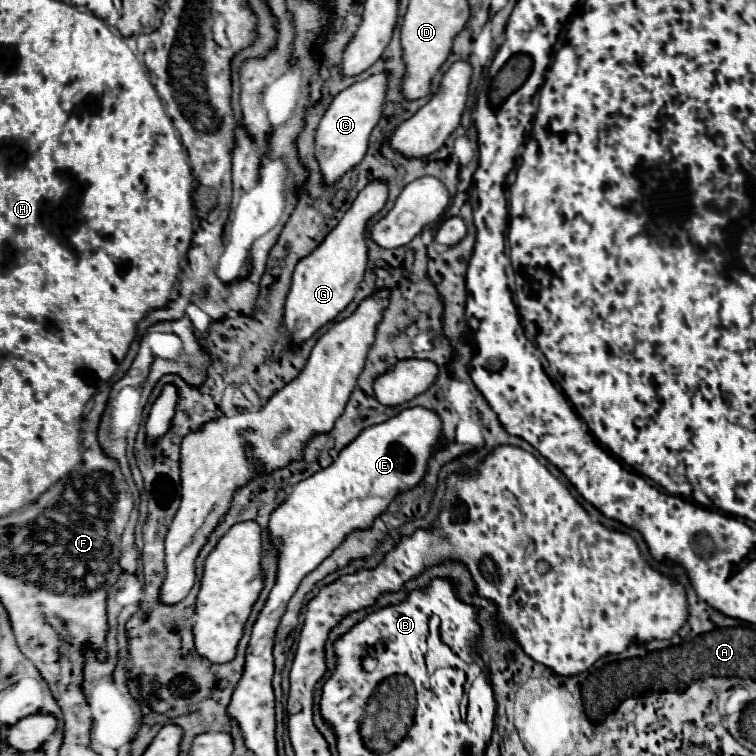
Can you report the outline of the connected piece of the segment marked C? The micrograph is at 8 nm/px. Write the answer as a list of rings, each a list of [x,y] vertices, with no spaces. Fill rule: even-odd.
[[[387,72],[369,76],[367,80],[355,82],[343,92],[339,92],[323,114],[319,128],[315,132],[315,156],[323,172],[325,184],[335,184],[349,168],[357,166],[367,152],[369,134],[383,114],[383,100],[387,96]]]

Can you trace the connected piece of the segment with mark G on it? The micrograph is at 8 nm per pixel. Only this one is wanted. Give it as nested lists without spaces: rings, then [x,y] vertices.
[[[371,180],[363,192],[355,198],[351,208],[345,212],[343,220],[329,232],[329,236],[303,260],[297,262],[293,272],[293,284],[287,294],[285,304],[285,326],[293,334],[293,342],[301,344],[311,338],[323,324],[335,320],[335,316],[349,306],[353,300],[359,282],[363,280],[365,266],[367,266],[367,242],[365,242],[365,228],[367,220],[373,218],[387,202],[389,188],[385,180]]]

